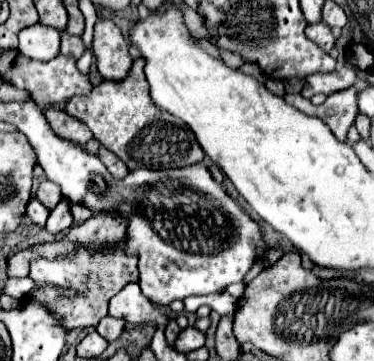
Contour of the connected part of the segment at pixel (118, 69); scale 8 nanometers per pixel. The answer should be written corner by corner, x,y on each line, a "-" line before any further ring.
99,19
95,23
93,53
97,57
97,69
103,79
119,81
131,69
133,59
129,55
129,43
113,21

